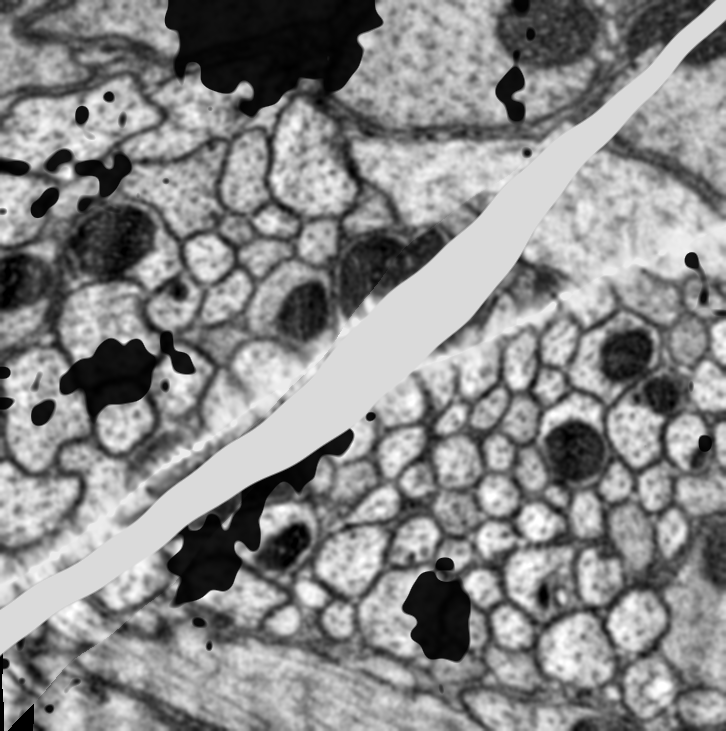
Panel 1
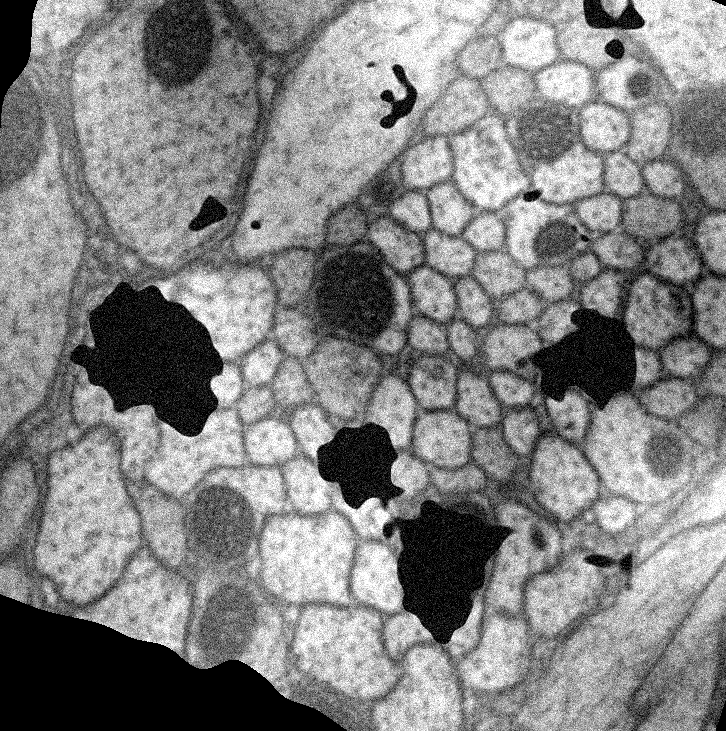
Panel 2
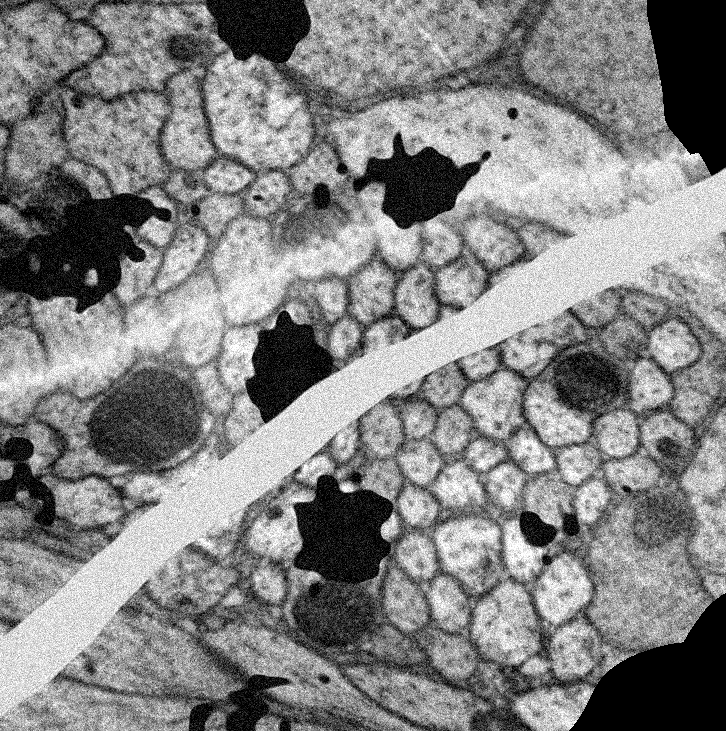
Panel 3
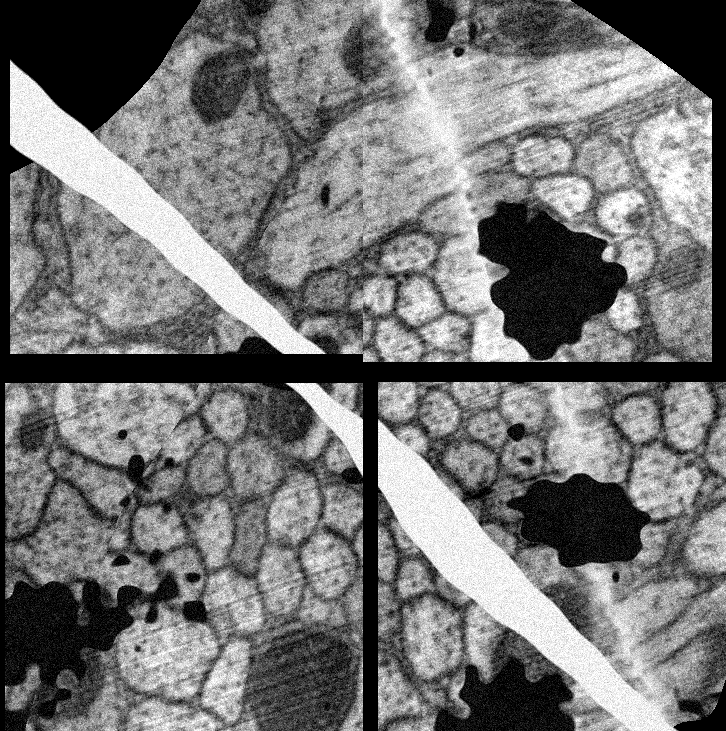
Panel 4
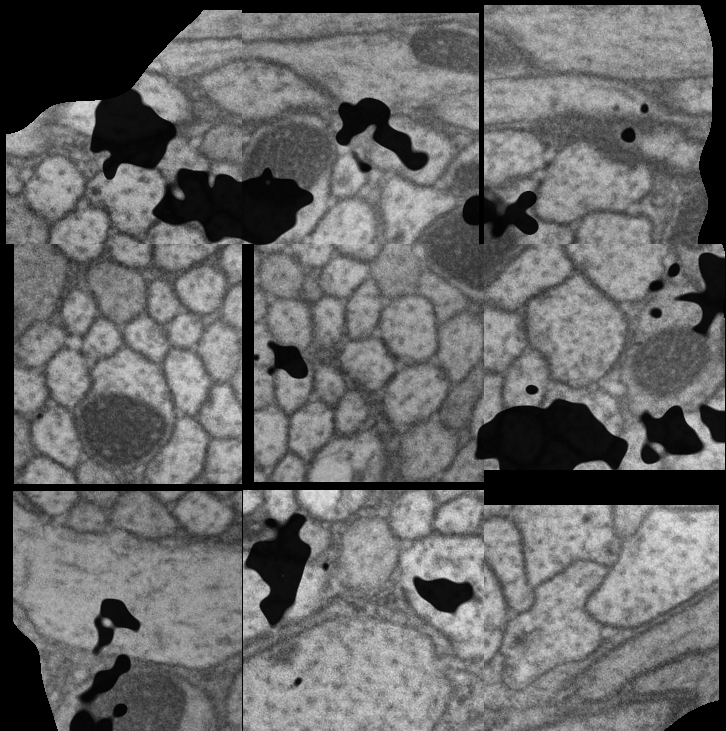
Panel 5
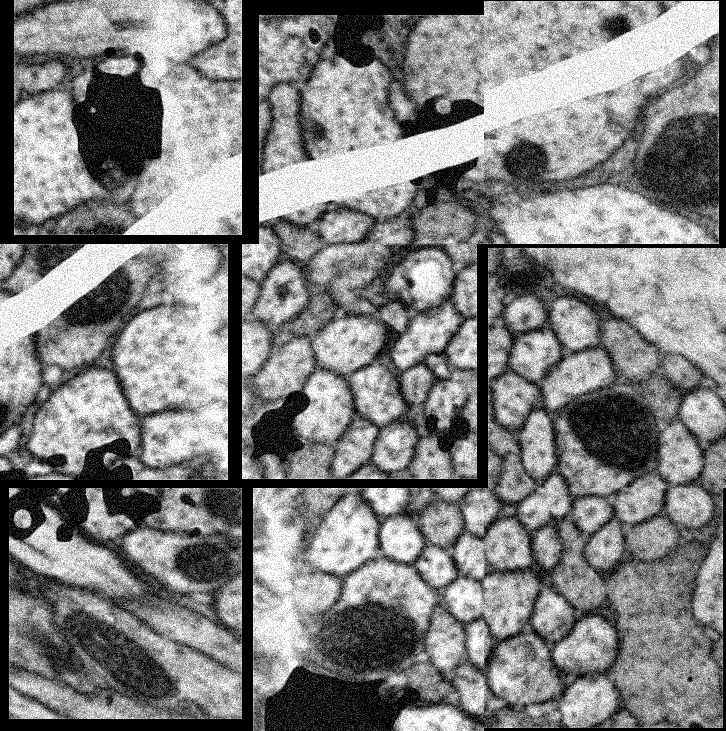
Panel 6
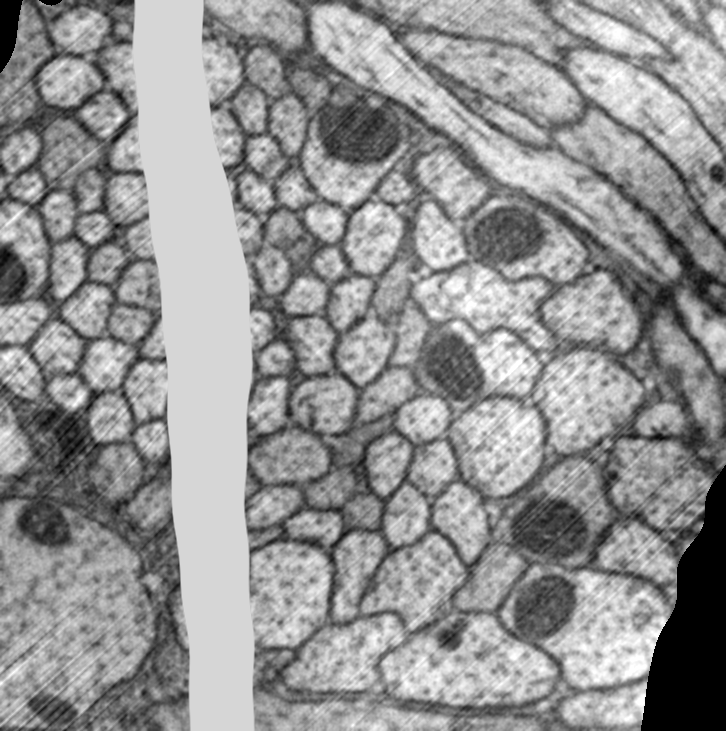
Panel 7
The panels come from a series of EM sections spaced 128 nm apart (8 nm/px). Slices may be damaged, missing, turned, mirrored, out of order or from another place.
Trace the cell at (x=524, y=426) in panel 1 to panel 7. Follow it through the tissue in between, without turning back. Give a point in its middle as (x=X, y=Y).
(x=127, y=324)

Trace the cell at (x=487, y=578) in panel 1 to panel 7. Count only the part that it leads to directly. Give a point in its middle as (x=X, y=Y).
(x=263, y=154)

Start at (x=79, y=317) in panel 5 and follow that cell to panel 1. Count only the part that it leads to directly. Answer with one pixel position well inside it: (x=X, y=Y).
(x=673, y=529)

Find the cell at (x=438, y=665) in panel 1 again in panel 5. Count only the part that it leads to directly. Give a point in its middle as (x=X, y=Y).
(x=227, y=141)

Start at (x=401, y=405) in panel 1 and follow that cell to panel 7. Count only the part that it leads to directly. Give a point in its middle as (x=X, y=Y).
(x=313, y=340)

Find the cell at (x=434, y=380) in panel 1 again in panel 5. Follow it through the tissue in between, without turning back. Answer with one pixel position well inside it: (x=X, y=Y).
(x=351, y=412)

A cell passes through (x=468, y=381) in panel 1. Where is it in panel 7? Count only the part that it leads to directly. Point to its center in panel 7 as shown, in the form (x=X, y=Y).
(x=149, y=387)

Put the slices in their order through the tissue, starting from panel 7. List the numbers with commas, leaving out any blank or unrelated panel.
7, 6, 5, 4, 3, 2, 1

